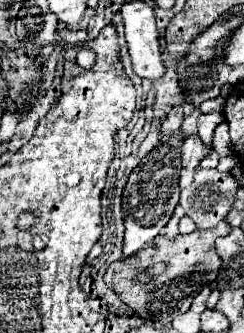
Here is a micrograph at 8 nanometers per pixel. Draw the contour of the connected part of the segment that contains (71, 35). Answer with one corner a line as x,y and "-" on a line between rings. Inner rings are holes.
65,25
59,27
59,35
63,41
67,41
69,44
81,44
84,43
88,38
87,30
69,30

